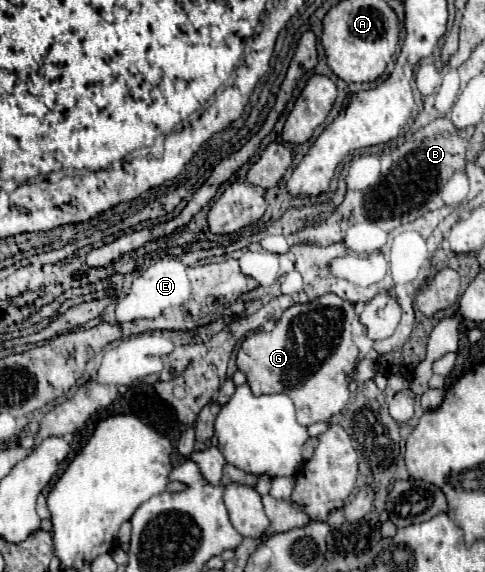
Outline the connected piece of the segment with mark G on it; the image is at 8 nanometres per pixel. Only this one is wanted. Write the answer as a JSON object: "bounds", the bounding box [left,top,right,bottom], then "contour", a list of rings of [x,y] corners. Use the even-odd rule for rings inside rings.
{"bounds":[236,294,366,426],"contour":[[[324,294],[308,304],[290,306],[282,318],[276,322],[274,330],[254,332],[246,336],[240,344],[236,366],[240,372],[246,374],[246,382],[252,388],[254,396],[262,394],[286,394],[296,406],[296,416],[302,426],[310,426],[314,422],[322,422],[332,418],[344,410],[350,398],[350,378],[348,374],[354,370],[358,362],[358,346],[356,336],[366,334],[366,328],[360,324],[354,306],[350,302],[340,300],[336,294]]]}

